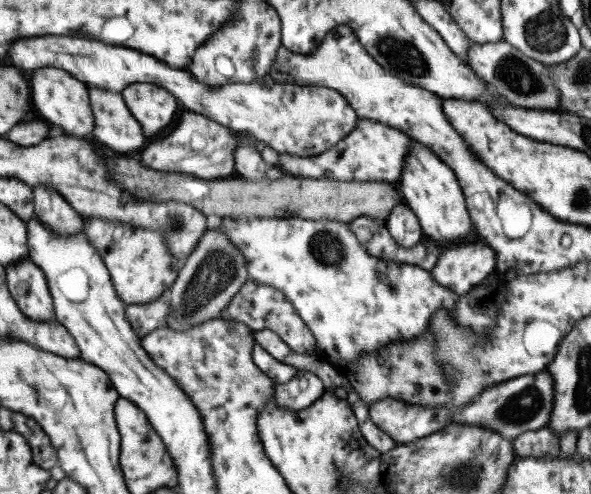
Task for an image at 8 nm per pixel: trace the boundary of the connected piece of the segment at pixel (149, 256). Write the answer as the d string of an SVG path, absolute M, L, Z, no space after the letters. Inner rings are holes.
M102 219L84 220L83 235L108 269L117 297L126 305L144 304L168 292L180 259L170 256L159 232Z

